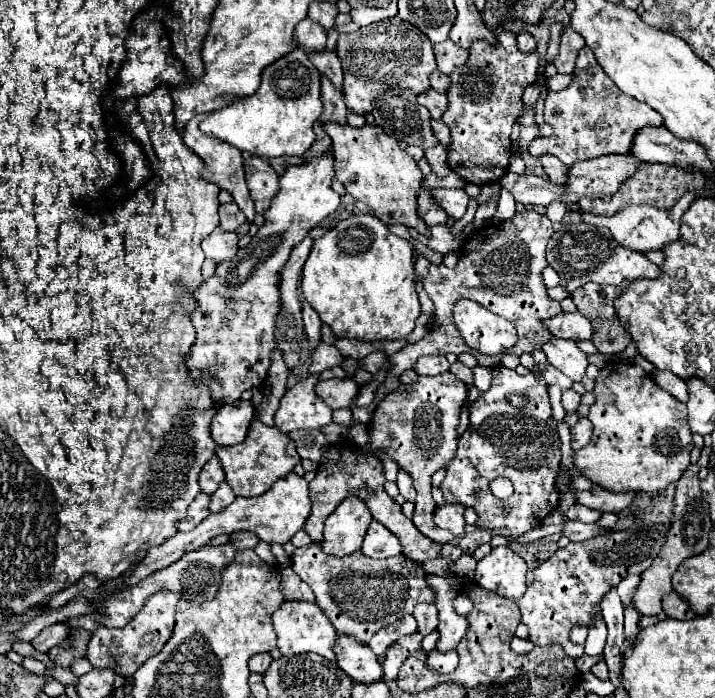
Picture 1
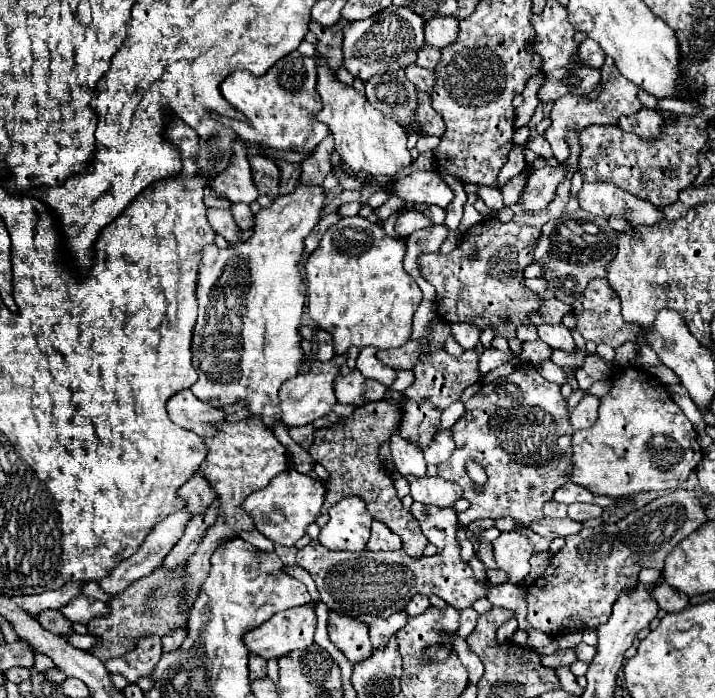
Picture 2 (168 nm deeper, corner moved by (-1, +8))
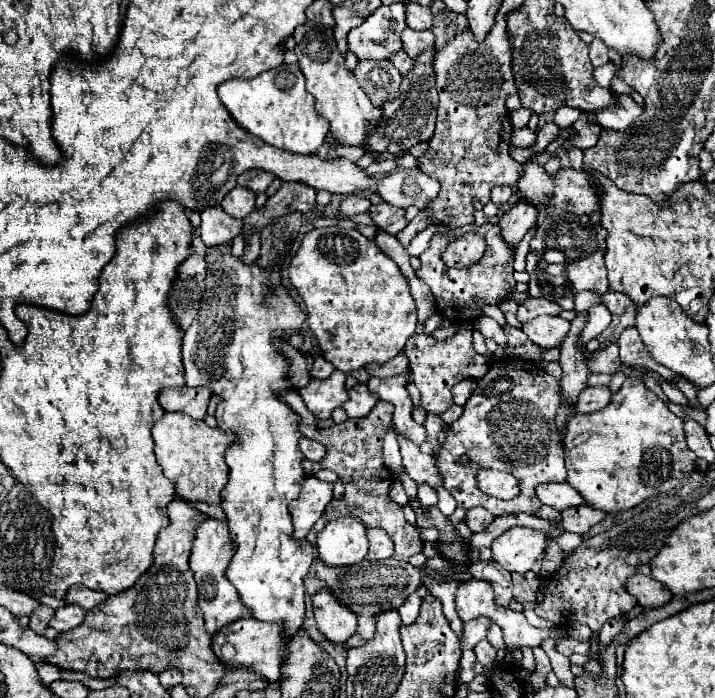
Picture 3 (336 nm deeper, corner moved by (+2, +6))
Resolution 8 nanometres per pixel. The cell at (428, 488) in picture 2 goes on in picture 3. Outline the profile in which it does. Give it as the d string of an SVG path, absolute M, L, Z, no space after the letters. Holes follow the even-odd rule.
M398 439L400 453L404 461L404 471L410 475L410 479L416 481L416 485L430 485L438 489L442 485L442 475L438 475L436 459L432 455L420 453L418 445L410 443L408 439Z

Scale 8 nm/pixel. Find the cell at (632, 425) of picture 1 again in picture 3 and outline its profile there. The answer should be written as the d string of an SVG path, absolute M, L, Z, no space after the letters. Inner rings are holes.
M626 377L622 389L618 393L612 395L612 401L608 407L604 407L602 411L598 413L590 413L590 415L576 415L570 423L568 423L568 431L566 431L566 437L564 437L564 459L566 459L566 469L568 469L568 483L574 485L582 497L586 499L586 503L590 507L598 507L600 511L606 511L606 513L612 513L612 511L626 511L626 509L632 509L636 507L638 503L642 503L644 499L652 497L652 495L660 495L660 493L670 493L674 489L678 489L686 479L688 475L696 469L696 455L688 449L686 445L686 435L684 435L684 421L680 417L676 417L644 383L642 379L638 377Z

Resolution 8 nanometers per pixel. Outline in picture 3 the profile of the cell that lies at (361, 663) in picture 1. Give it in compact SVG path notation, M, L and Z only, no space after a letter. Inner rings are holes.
M326 587L312 597L312 607L320 633L332 645L346 645L348 639L356 635L356 615L350 609L342 607L330 595L330 591L326 591Z

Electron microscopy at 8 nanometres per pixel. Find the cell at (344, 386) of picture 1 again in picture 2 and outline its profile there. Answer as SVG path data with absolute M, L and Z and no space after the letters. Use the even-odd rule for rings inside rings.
M355 369L347 377L339 377L335 381L335 395L339 403L347 405L365 405L369 401L381 401L385 397L385 387L373 379L361 377L361 373Z

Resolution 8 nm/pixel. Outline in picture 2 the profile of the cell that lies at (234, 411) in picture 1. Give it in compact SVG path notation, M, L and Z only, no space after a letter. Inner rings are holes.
M189 389L177 393L173 399L167 401L167 413L173 423L203 437L215 435L215 429L211 425L221 423L225 419L225 413L221 409L199 401Z

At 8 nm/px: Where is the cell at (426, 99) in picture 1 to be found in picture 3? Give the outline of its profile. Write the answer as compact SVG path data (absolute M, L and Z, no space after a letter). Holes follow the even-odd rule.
M402 51L402 55L392 55L392 65L402 73L402 75L408 75L412 69L414 69L414 59L410 59L404 51Z

